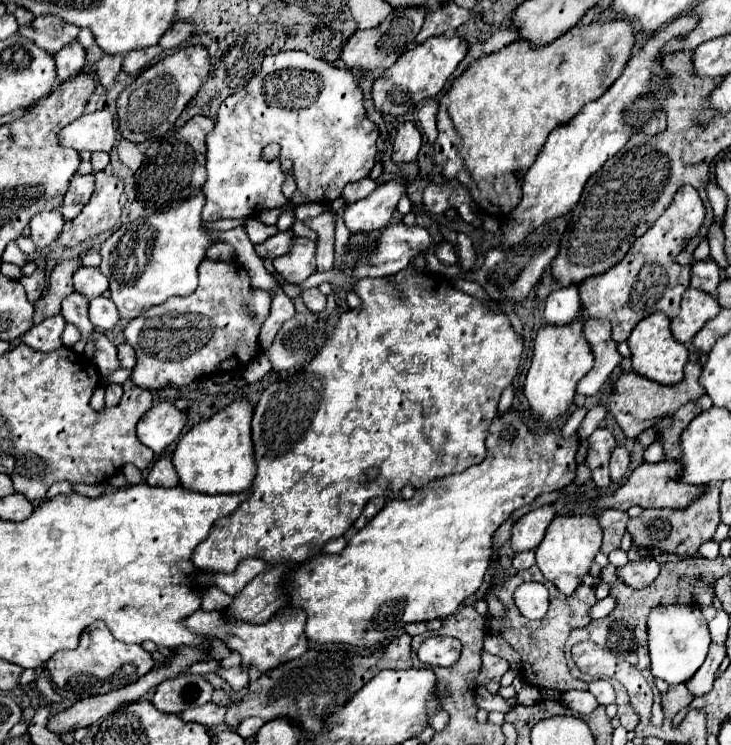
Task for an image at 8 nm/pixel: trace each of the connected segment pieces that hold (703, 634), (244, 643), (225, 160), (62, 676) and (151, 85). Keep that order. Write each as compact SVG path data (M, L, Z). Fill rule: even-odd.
M669 605L659 607L649 613L649 655L653 677L665 679L671 685L689 681L701 667L711 643L707 621L697 607Z
M291 609L279 611L265 625L247 625L247 623L239 623L239 625L227 623L225 625L219 611L209 611L209 613L197 611L197 613L189 615L183 625L195 635L205 635L205 637L211 635L211 637L223 639L229 649L235 649L241 655L243 669L255 667L255 669L259 669L259 673L267 673L269 669L275 669L277 665L283 665L291 659L297 659L307 651L307 639L303 633L303 627L305 627L305 613L303 611L291 611Z
M283 51L283 53L277 53L277 55L265 57L261 73L255 75L255 77L247 83L247 91L239 91L239 93L227 97L227 99L223 101L223 105L221 105L221 109L219 109L219 115L217 115L217 119L215 119L215 127L213 127L213 131L207 135L207 181L205 181L205 185L201 187L201 191L203 191L203 195L205 195L205 207L203 207L201 217L203 217L205 221L245 219L245 217L249 217L251 213L253 213L253 215L261 213L263 209L281 209L281 207L287 203L285 195L281 193L281 187L283 187L283 183L287 181L287 177L293 177L295 183L297 183L297 191L295 191L295 195L293 195L295 205L309 203L309 201L323 203L323 201L325 201L325 191L327 191L327 195L329 195L329 201L333 201L333 199L337 199L337 197L343 193L343 187L345 187L347 183L365 179L365 177L371 173L373 163L375 163L375 155L377 155L377 151L375 151L377 137L379 137L379 131L375 129L375 125L373 125L373 123L367 119L367 115L365 115L361 89L359 89L359 85L355 83L355 77L353 77L353 73L351 73L349 69L333 67L331 63L327 63L327 61L323 61L323 59L315 59L315 57L311 57L309 53L303 53L303 51ZM269 143L279 143L279 145L283 147L283 153L281 153L283 159L279 159L279 163L277 163L277 161L267 163L267 161L261 159L261 149L263 149L265 145L269 145ZM285 159L289 159L289 161L293 163L291 175L283 173L283 169L281 169L281 163L283 163Z
M97 621L95 625L83 631L79 647L75 651L55 653L47 661L47 669L51 673L51 681L59 689L87 697L87 695L103 695L107 691L135 683L139 677L143 677L147 671L153 669L153 659L141 645L129 645L117 641L111 635L109 627L103 621Z
M203 45L185 47L165 57L157 65L145 69L129 87L123 89L117 99L119 133L123 135L123 139L131 143L141 143L167 133L175 125L177 117L183 113L187 103L195 97L199 87L207 81L209 69L211 61Z

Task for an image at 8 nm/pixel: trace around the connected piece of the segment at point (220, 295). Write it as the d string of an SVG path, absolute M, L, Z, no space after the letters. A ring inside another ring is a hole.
M203 259L195 293L171 297L125 327L125 339L137 353L131 381L137 387L159 391L171 385L189 385L223 369L229 371L247 365L261 353L257 335L269 315L269 307L271 293L253 287L249 273L239 263Z

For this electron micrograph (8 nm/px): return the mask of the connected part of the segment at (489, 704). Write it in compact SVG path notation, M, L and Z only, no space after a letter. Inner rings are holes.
M484 686L477 687L475 690L475 704L479 709L488 712L498 711L507 713L517 705L516 698L506 700L499 695L493 695Z

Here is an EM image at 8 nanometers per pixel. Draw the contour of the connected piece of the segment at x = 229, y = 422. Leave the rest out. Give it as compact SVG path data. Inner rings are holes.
M237 401L187 431L173 453L173 465L181 479L181 487L197 493L227 495L247 491L255 479L251 417L253 407L247 401Z

